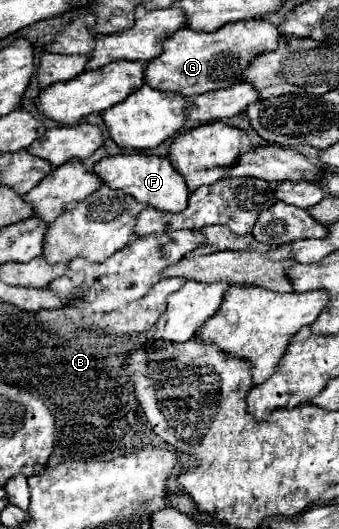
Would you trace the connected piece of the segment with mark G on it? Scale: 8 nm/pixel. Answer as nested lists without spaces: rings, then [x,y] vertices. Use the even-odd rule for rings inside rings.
[[[241,20],[241,22],[231,22],[231,24],[225,24],[221,26],[219,30],[215,32],[195,32],[191,28],[181,28],[177,30],[173,36],[161,40],[161,46],[163,46],[163,54],[153,58],[147,68],[145,68],[145,82],[155,88],[155,90],[161,90],[161,92],[177,92],[177,94],[183,94],[183,96],[195,96],[195,94],[201,94],[201,92],[183,92],[183,90],[217,90],[217,88],[227,88],[231,84],[237,84],[241,82],[241,72],[249,66],[249,62],[261,54],[261,52],[267,52],[267,50],[275,50],[277,48],[277,40],[281,38],[279,30],[269,24],[267,20]]]

